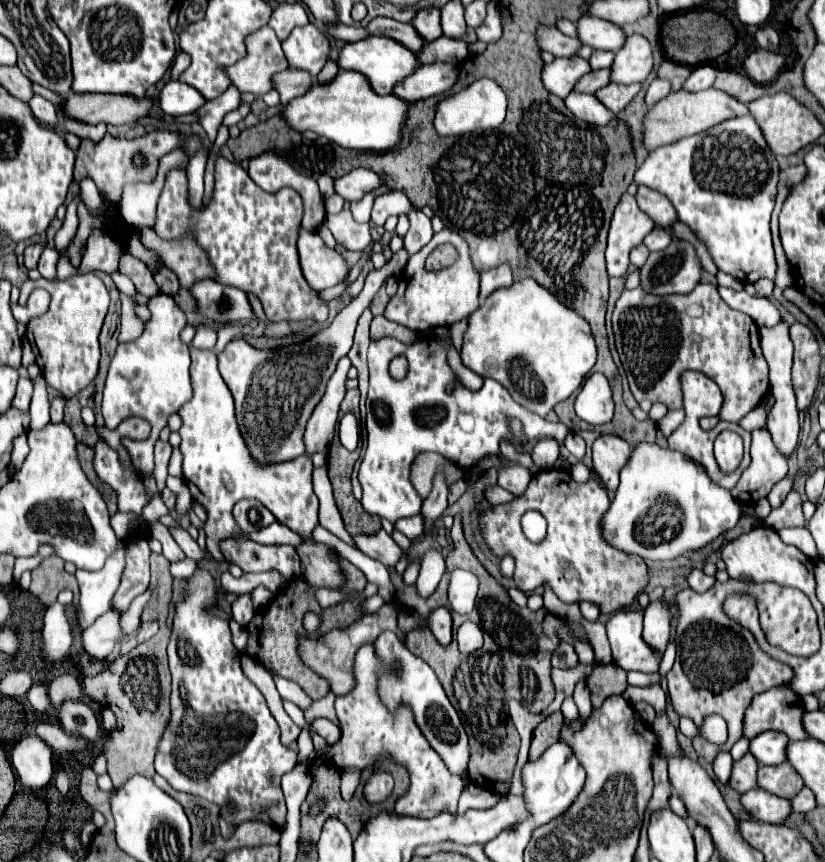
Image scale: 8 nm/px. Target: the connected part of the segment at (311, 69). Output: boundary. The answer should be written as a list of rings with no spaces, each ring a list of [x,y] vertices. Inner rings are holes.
[[[314,23],[296,27],[288,39],[282,41],[282,49],[292,69],[304,69],[314,77],[330,59],[330,39]]]

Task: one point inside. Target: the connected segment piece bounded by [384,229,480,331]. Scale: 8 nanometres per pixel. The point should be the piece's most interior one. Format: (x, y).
(425, 300)

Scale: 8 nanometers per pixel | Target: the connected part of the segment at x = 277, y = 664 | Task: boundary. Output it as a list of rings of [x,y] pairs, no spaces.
[[[296,577],[296,579],[288,581],[288,589],[284,593],[280,593],[280,597],[274,597],[270,607],[254,613],[252,621],[246,625],[248,647],[246,647],[244,653],[254,657],[256,661],[260,661],[268,671],[278,673],[280,677],[298,683],[316,701],[316,699],[322,699],[330,691],[330,681],[322,679],[308,665],[304,665],[302,659],[300,659],[300,651],[298,651],[300,641],[304,637],[310,639],[310,635],[302,629],[304,613],[306,611],[324,611],[318,605],[318,599],[314,597],[314,591],[316,591],[316,587],[306,583],[302,577]]]

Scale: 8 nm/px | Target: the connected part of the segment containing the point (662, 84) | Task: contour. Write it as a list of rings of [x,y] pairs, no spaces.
[[[654,79],[648,87],[648,93],[646,93],[646,103],[652,107],[654,103],[658,103],[660,99],[664,99],[668,93],[672,91],[672,85],[668,79]]]

